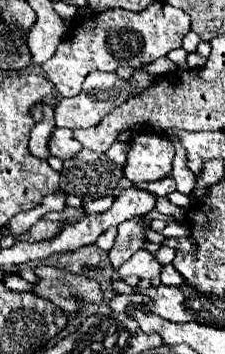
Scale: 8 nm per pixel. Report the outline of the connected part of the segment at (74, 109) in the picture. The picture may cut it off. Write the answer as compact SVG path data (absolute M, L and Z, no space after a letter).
M91 72L85 82L83 82L83 90L73 96L73 98L63 98L57 106L55 106L55 124L59 128L89 128L89 126L95 126L101 122L103 116L107 116L115 106L121 106L127 96L131 92L139 92L143 88L147 88L151 82L153 82L153 76L151 74L135 74L133 78L133 86L127 84L123 78L115 76L115 74L109 74L109 72Z

